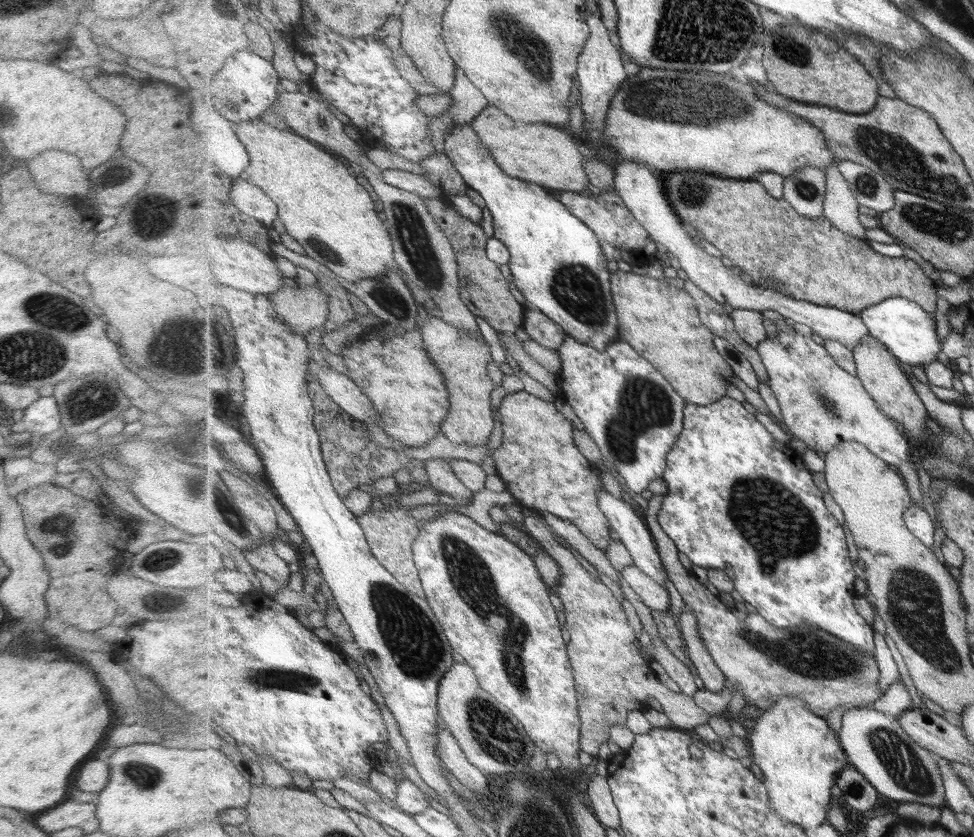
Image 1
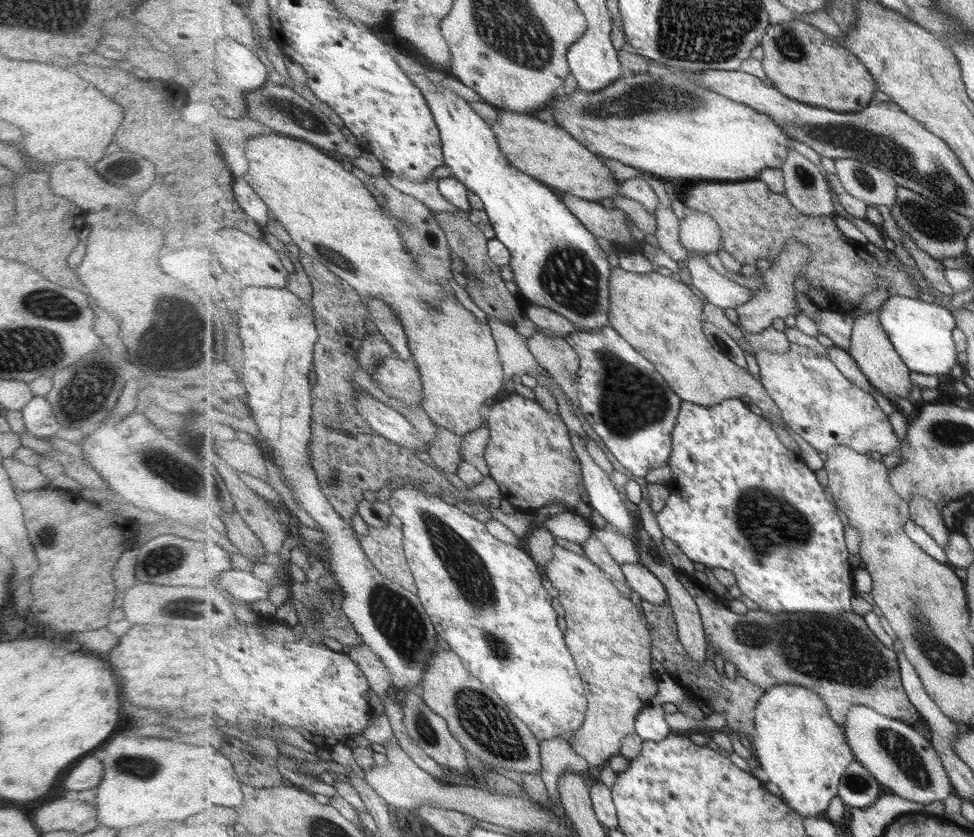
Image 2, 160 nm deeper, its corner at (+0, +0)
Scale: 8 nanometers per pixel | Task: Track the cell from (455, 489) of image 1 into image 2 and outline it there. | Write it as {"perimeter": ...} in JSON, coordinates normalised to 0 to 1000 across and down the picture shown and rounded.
{"perimeter":[[[455,508],[448,509],[448,520],[441,535],[441,545],[448,557],[458,565],[467,565],[476,551],[474,541],[475,520],[468,520]]]}

